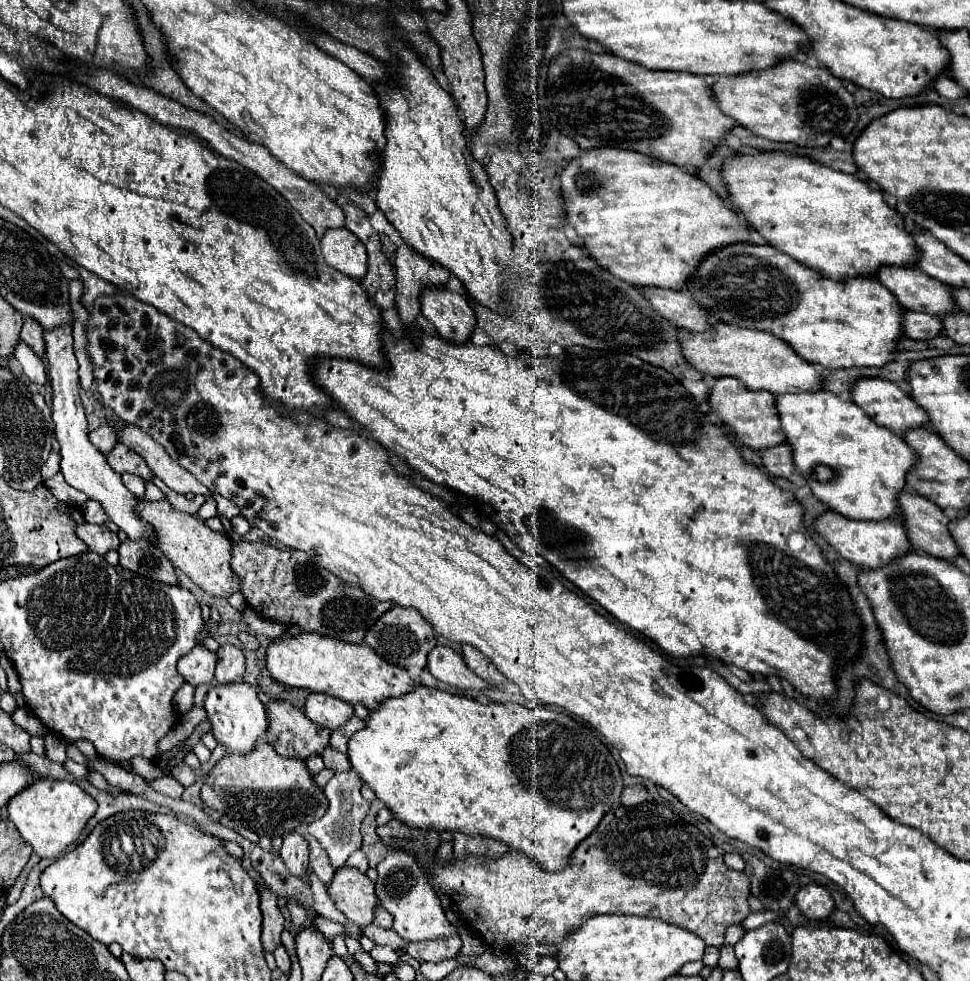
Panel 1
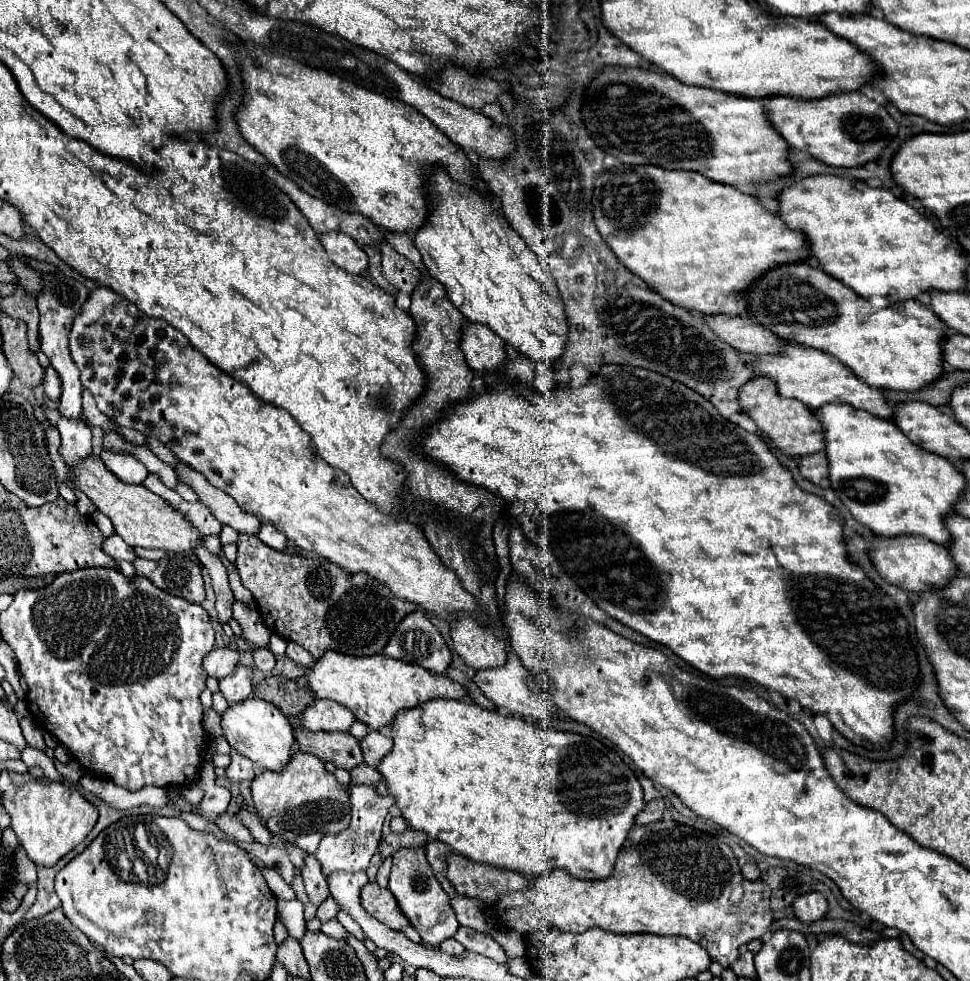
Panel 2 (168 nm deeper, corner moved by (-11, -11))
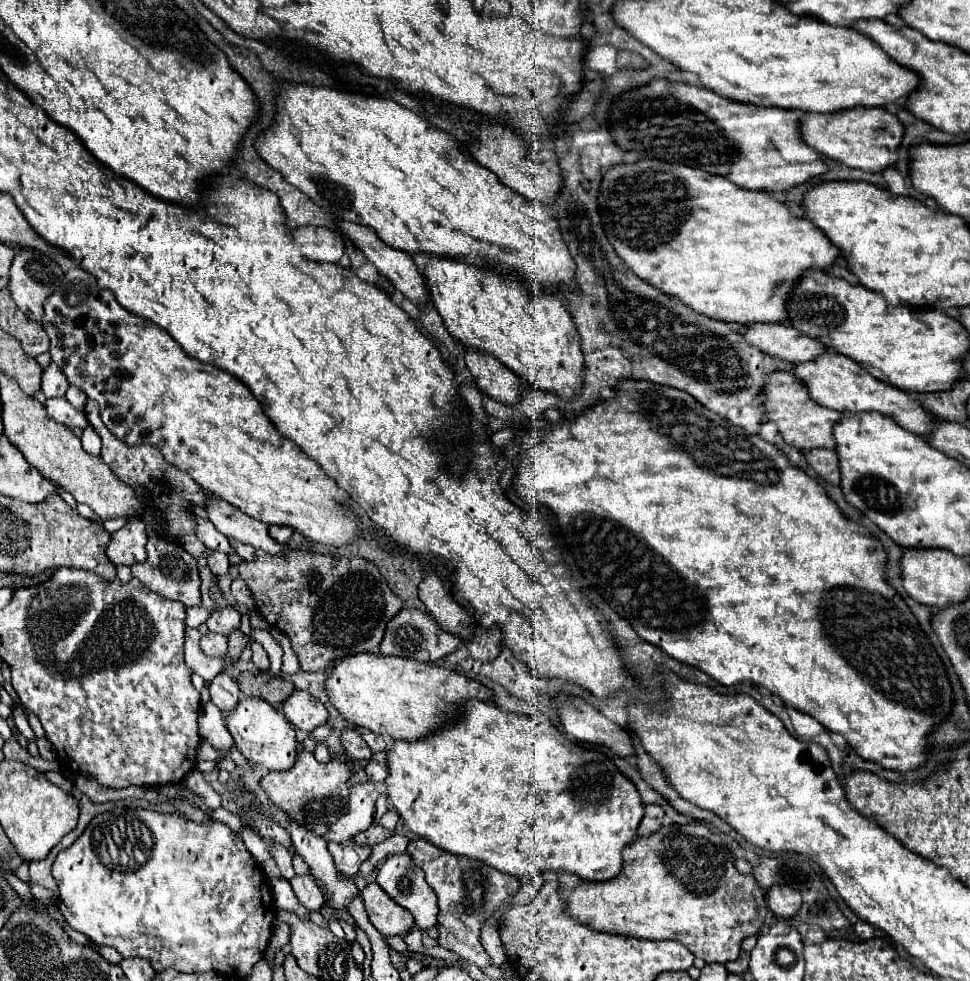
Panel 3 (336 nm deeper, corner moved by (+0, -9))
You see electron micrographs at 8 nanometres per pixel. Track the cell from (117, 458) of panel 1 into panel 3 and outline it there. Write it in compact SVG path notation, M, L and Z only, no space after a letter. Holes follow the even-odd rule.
M198 518L198 528L196 528L196 534L198 538L210 548L210 550L218 550L218 552L224 552L224 554L236 554L234 546L230 544L230 540L226 536L222 536L214 524L210 520L202 520Z

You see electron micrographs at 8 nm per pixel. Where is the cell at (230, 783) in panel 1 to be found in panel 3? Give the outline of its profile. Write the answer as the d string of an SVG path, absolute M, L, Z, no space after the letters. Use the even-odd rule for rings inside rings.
M298 752L296 764L286 772L268 772L260 786L270 796L270 800L284 810L286 816L300 824L334 824L340 816L346 814L348 808L348 778L352 776L352 766L346 758L330 758L330 762L322 764L310 752Z

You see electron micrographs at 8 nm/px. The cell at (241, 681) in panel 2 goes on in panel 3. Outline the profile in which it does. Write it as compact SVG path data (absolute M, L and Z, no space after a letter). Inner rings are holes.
M220 672L212 682L210 682L210 700L220 708L220 712L226 716L232 712L240 700L240 688L238 684L226 674Z

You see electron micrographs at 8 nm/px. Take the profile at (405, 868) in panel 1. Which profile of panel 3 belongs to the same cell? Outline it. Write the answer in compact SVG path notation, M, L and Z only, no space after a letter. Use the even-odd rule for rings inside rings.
M392 854L392 856L388 856L388 860L378 870L376 882L380 884L380 888L396 904L400 904L402 908L406 908L416 918L416 926L420 930L426 930L430 926L436 926L436 916L438 916L438 900L436 900L436 894L428 886L428 882L424 880L424 872L412 862L412 858L408 854Z

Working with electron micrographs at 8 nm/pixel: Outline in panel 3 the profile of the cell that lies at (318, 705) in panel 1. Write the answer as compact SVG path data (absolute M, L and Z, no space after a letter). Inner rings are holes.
M294 690L294 694L286 702L282 702L282 712L294 728L304 732L312 732L328 718L328 710L324 708L324 704L304 690Z

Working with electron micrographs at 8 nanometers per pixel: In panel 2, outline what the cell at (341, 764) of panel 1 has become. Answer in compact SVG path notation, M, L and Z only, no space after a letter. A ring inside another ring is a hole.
M359 764L359 766L351 768L349 774L351 774L353 784L377 784L381 780L381 774L367 764Z

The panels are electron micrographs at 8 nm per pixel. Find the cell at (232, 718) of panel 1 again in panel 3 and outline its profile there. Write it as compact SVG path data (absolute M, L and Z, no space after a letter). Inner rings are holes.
M242 698L234 712L226 716L226 726L234 738L236 748L254 764L266 770L290 770L296 762L296 732L282 712L260 698Z

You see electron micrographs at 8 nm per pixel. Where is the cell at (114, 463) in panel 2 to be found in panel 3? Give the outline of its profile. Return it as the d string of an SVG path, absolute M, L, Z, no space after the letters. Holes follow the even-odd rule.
M86 426L86 428L82 430L80 440L82 440L82 448L84 448L88 454L94 454L94 456L100 454L100 446L102 446L102 444L100 444L100 436L94 432L92 426Z

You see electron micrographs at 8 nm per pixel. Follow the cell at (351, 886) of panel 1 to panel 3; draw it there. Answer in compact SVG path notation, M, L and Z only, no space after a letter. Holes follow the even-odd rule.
M368 884L362 890L362 898L370 922L382 936L406 936L414 928L414 918L410 912L390 900L378 884Z

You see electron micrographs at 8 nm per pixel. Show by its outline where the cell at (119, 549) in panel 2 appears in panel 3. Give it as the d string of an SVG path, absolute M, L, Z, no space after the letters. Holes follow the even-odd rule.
M132 518L122 530L112 534L106 554L116 566L118 564L132 566L136 562L146 560L146 548L144 548L146 542L148 542L148 536L146 536L144 522L140 518Z

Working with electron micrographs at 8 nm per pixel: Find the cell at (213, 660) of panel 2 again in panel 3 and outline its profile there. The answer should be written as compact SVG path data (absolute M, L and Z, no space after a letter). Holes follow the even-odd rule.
M208 632L206 636L202 636L200 640L200 648L204 650L204 654L208 656L218 656L222 658L226 654L226 648L228 648L228 638L222 636L222 634L216 634L216 632Z

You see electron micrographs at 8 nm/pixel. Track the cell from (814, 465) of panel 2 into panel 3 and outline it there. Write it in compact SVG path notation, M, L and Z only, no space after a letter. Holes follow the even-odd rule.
M816 448L806 454L810 466L822 476L828 484L840 484L840 468L838 468L838 454L834 450Z

